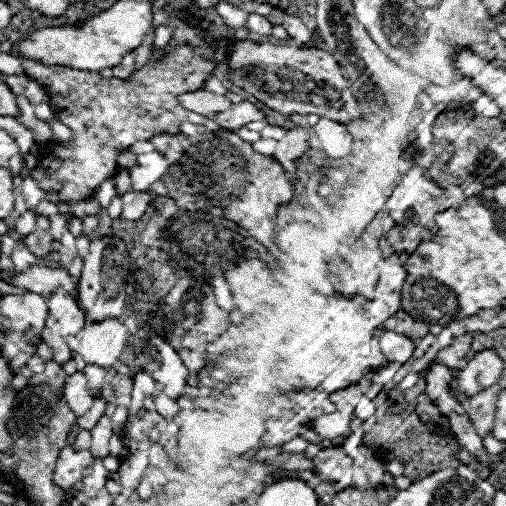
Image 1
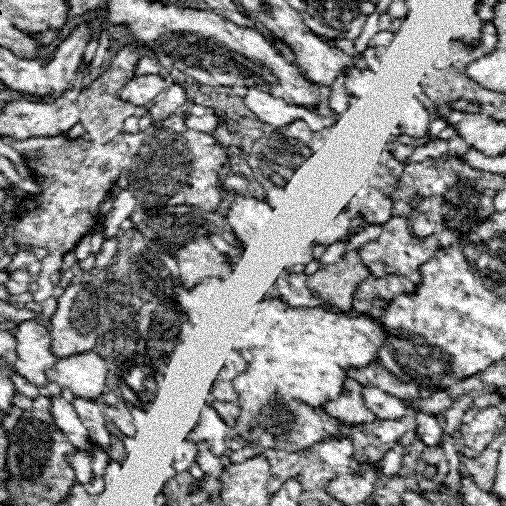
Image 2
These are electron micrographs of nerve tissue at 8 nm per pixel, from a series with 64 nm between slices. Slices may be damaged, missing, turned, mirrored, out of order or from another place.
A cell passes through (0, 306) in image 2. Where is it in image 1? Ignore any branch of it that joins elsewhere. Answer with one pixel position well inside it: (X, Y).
(42, 279)

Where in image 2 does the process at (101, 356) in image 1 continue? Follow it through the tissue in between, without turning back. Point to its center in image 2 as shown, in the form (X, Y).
(85, 375)

